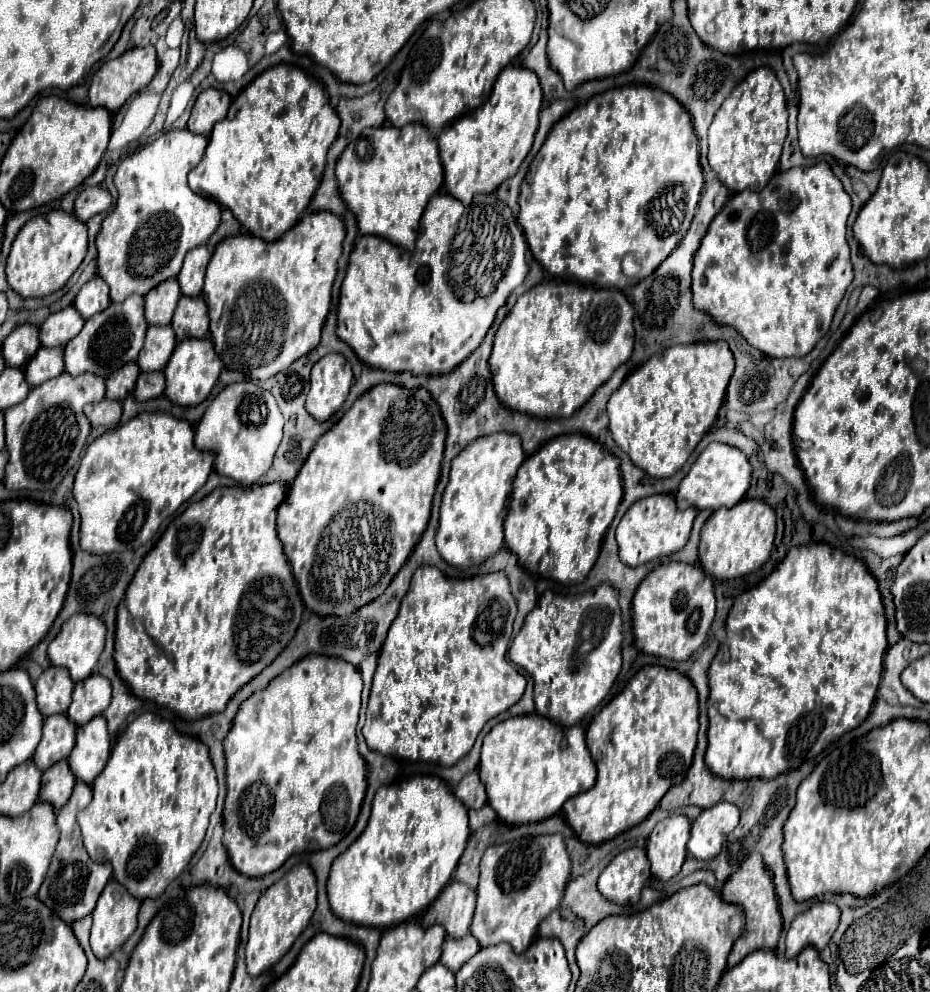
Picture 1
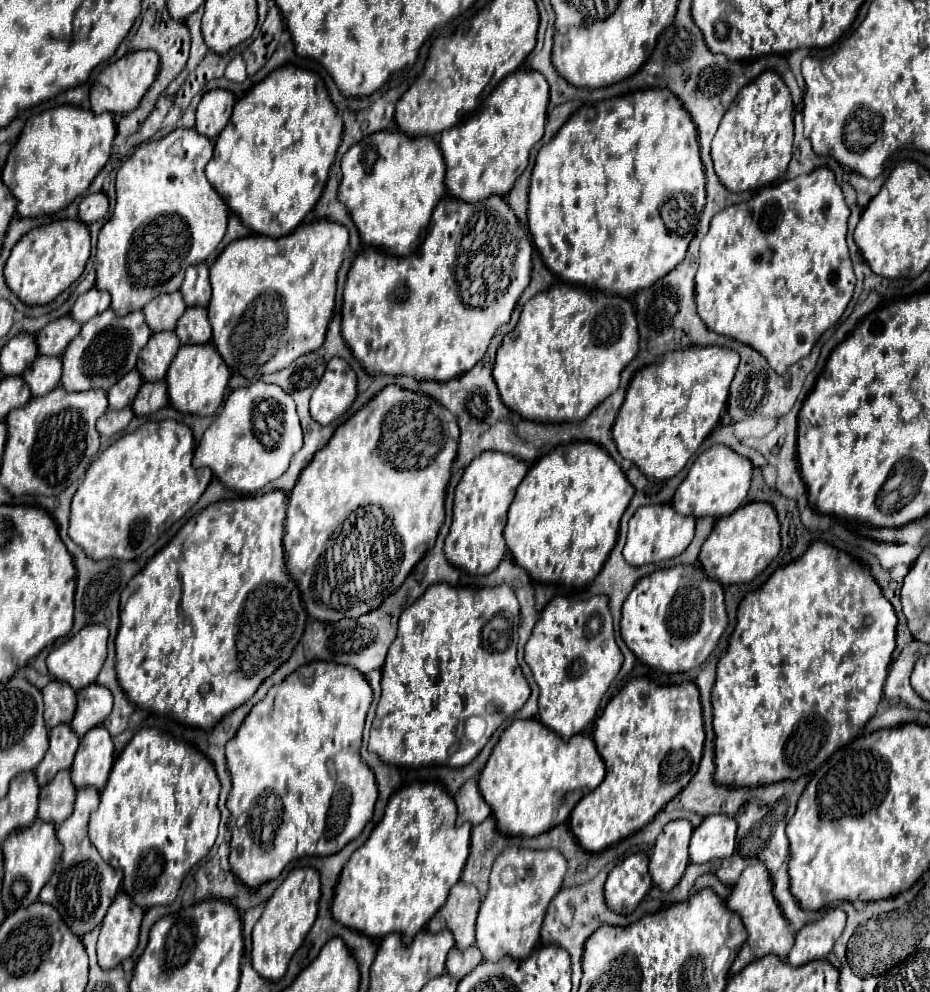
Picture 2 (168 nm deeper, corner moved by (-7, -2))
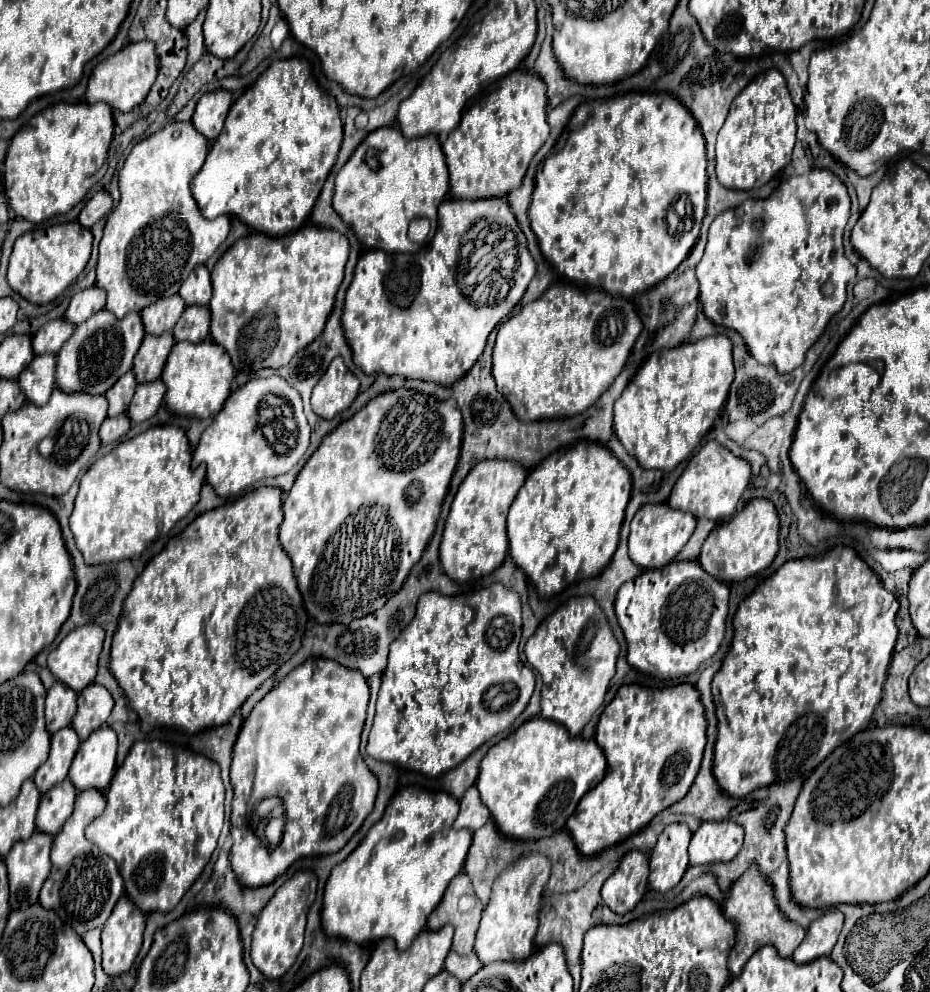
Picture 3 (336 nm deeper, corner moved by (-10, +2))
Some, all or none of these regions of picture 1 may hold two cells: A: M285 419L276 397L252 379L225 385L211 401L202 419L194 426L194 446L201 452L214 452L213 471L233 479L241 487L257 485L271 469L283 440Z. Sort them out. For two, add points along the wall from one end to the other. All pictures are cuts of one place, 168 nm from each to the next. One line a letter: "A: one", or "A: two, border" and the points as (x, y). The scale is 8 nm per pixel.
A: one

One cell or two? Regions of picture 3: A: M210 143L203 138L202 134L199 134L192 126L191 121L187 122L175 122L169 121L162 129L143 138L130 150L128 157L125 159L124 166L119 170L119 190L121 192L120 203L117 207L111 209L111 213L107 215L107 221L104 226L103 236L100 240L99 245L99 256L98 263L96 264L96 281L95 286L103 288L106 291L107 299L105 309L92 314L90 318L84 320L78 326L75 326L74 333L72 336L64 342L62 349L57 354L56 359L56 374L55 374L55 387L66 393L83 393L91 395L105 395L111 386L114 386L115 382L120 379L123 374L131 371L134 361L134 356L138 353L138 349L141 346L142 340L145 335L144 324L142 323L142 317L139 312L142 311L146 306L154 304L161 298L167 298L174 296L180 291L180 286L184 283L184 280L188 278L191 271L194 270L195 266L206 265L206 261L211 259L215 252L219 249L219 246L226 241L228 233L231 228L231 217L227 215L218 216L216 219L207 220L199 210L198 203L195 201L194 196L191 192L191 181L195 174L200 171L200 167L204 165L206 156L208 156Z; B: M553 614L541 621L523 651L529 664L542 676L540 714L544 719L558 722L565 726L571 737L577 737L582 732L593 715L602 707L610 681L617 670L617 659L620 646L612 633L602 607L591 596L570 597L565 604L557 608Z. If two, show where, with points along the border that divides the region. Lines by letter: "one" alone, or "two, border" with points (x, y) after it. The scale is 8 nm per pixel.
A: two, border (104, 309), (107, 309), (119, 319), (128, 312), (138, 312)
B: one

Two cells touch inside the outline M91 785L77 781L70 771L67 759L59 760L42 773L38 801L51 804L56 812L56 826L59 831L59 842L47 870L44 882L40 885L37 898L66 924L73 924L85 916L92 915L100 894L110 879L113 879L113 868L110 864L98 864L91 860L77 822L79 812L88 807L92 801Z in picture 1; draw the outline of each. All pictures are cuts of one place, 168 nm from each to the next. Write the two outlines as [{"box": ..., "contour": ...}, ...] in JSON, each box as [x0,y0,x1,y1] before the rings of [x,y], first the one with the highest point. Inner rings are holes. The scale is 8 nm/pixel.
[{"box":[38,760,76,812],"contour":[[[59,760],[42,773],[38,801],[51,804],[57,812],[68,803],[76,782],[68,760]]]},{"box":[37,781,113,924],"contour":[[[77,781],[68,803],[56,812],[56,826],[59,831],[59,842],[47,870],[44,882],[40,885],[37,898],[66,924],[73,924],[76,920],[82,920],[85,916],[92,915],[92,911],[98,902],[100,894],[110,879],[113,879],[113,868],[110,864],[98,864],[91,860],[83,839],[81,829],[77,822],[79,812],[88,807],[92,801],[93,793],[91,785]]]}]

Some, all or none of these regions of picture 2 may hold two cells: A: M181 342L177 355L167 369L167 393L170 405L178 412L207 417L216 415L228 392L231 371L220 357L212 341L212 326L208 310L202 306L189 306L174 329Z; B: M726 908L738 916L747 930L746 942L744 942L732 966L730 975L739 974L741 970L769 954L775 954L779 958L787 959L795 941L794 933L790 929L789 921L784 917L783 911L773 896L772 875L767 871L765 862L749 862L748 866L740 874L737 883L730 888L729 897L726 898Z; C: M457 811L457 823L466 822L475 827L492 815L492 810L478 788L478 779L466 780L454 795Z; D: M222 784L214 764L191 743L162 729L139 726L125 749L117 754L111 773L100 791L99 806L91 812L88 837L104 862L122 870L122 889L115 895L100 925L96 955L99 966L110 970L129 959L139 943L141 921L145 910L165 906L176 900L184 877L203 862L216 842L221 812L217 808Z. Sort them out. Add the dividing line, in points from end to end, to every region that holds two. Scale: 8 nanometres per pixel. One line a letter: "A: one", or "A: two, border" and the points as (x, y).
A: two, border (210, 342), (195, 344), (181, 345)
B: one
C: one
D: two, border (122, 888), (136, 904), (141, 905), (145, 909)

